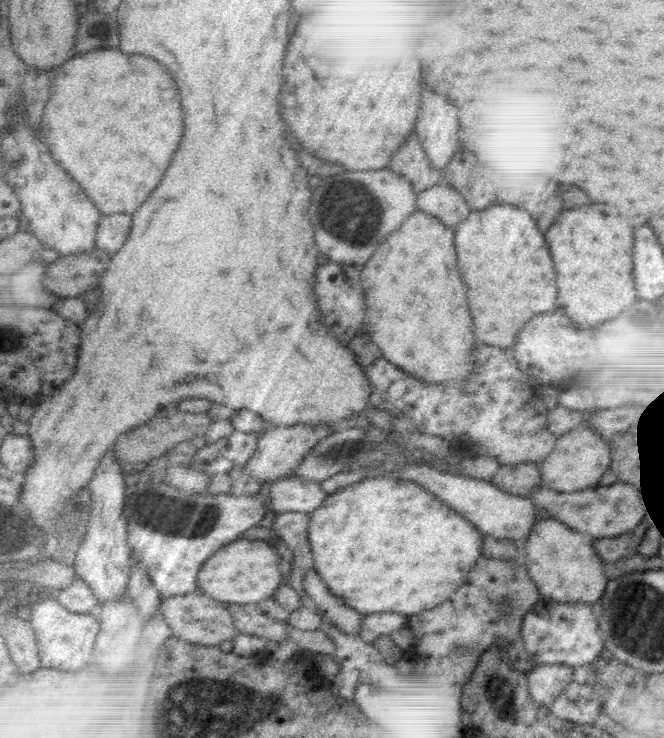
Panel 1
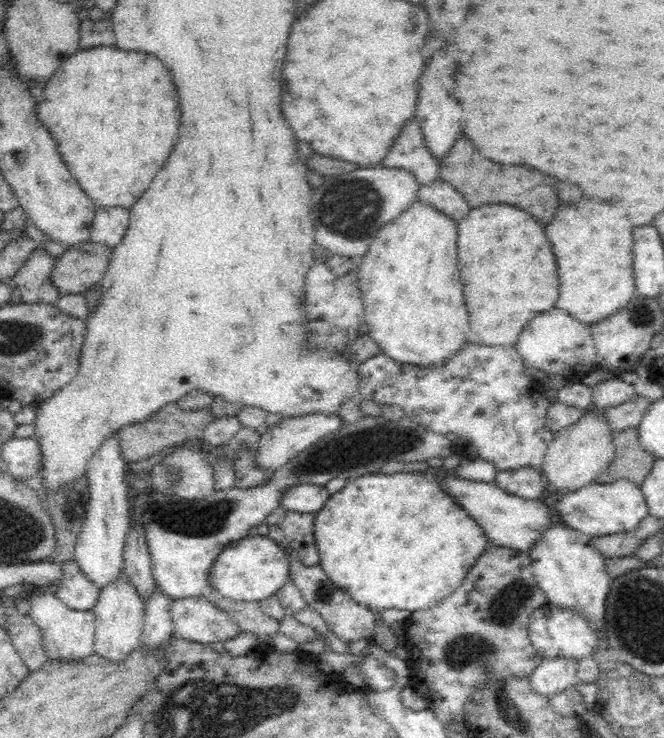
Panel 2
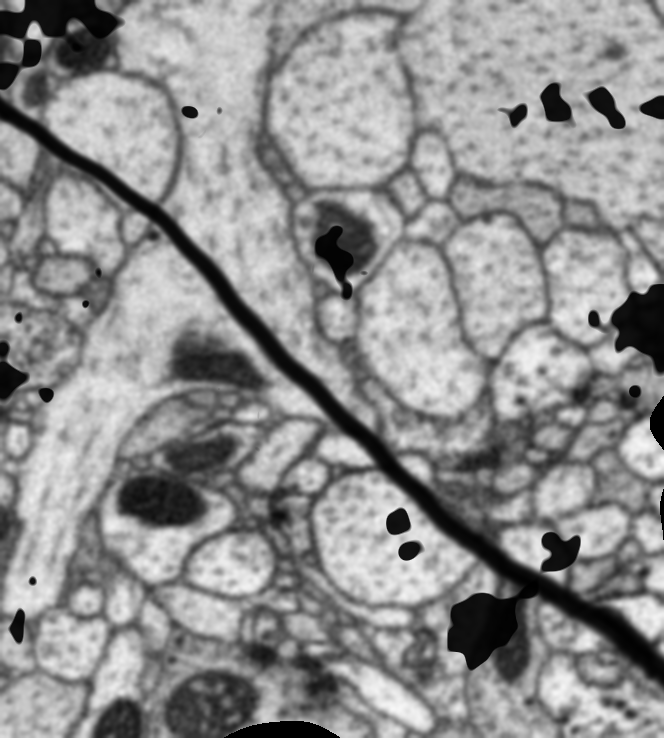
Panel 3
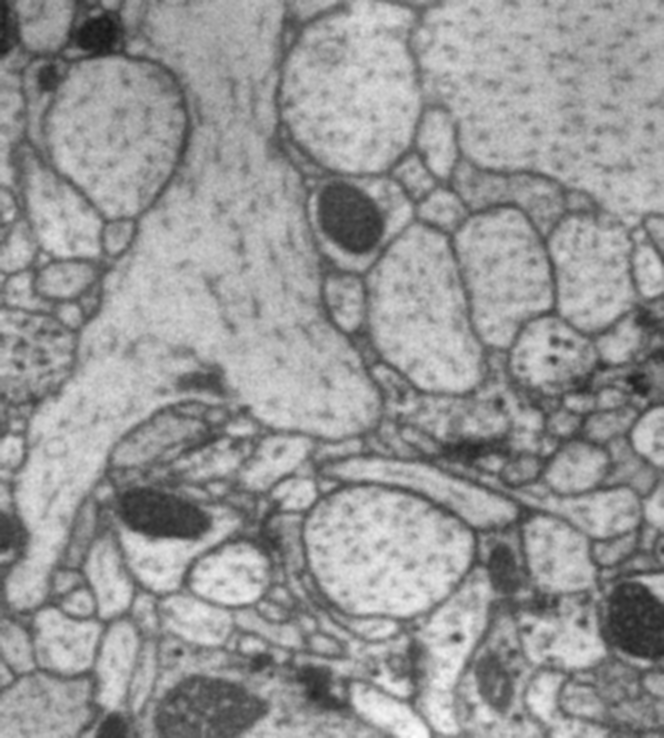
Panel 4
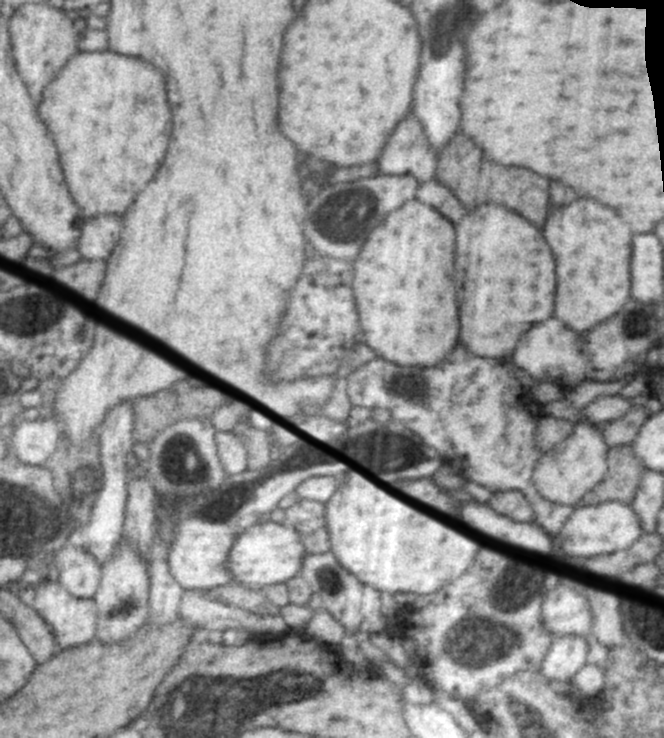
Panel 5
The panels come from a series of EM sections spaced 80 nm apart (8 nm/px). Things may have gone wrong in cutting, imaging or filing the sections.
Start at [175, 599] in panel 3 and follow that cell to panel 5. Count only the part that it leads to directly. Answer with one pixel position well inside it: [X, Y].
[196, 605]

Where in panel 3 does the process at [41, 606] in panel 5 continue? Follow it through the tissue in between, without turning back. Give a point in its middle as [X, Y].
[71, 650]

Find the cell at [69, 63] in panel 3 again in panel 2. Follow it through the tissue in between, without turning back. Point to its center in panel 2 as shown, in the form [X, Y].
[93, 33]

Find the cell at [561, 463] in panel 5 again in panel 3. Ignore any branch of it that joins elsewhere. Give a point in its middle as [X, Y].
[559, 490]

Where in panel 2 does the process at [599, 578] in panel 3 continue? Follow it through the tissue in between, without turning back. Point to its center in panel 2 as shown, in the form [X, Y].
[622, 545]

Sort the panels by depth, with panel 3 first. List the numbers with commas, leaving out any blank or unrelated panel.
3, 4, 1, 2, 5

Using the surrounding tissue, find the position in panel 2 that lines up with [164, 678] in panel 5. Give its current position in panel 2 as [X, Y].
[161, 685]

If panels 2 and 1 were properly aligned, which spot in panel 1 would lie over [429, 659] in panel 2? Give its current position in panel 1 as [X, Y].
[429, 659]

